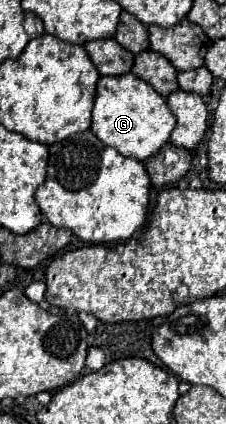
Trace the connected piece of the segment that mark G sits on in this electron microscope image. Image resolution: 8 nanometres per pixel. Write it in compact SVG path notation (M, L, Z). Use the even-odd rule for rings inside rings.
M135 74L123 76L101 76L93 106L93 134L107 146L119 150L123 156L137 158L145 162L151 154L157 154L167 142L175 126L175 116L171 114L167 100L157 94L147 82Z

